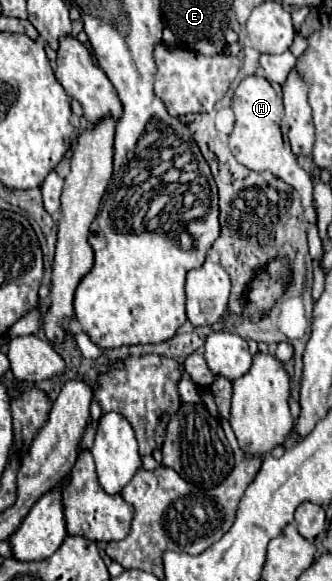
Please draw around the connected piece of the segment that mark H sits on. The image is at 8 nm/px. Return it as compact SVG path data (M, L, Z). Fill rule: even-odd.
M250 75L250 77L242 79L242 83L234 91L232 111L236 117L236 123L230 133L230 151L234 153L236 161L252 171L258 171L258 173L270 171L278 179L292 185L302 197L306 221L314 223L316 211L314 211L314 203L312 203L312 181L306 175L306 171L298 165L298 159L290 151L290 145L286 145L282 139L282 131L280 131L280 121L284 117L282 97L272 89L272 85L264 77Z

